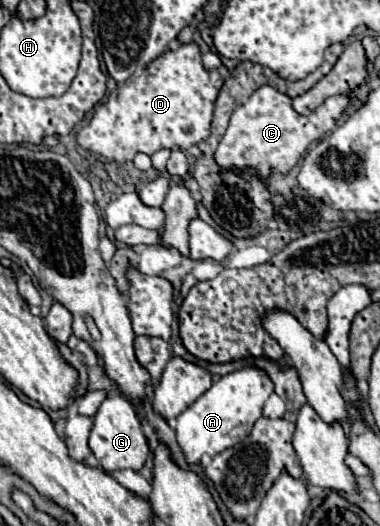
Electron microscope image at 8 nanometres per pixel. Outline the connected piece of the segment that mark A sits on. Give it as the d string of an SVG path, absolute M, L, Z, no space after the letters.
M246 366L216 378L212 386L178 416L176 422L178 444L184 450L188 464L200 462L202 454L214 456L242 442L250 434L254 422L262 416L262 406L272 392L274 392L274 384L268 378L268 374L254 366Z

